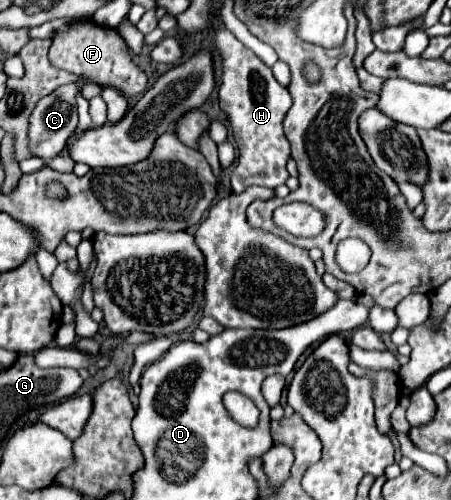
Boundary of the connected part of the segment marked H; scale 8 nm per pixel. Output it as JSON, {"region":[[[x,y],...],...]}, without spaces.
{"region":[[[217,32],[213,46],[223,62],[219,108],[225,112],[239,148],[239,160],[231,174],[231,190],[237,194],[249,186],[275,188],[279,184],[285,184],[285,180],[289,178],[285,166],[291,158],[289,140],[283,134],[283,118],[293,104],[289,90],[283,88],[275,80],[271,68],[265,66],[231,32]]]}

